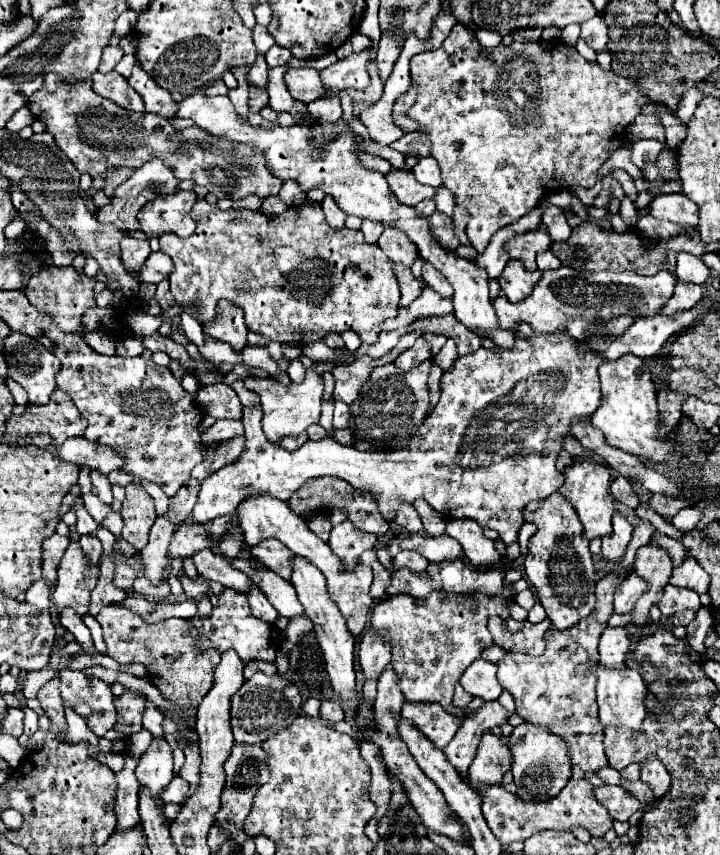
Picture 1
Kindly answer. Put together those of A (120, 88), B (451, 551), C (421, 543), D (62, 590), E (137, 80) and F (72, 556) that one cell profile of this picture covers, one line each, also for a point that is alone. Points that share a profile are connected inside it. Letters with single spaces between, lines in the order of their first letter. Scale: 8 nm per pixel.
A
B C
D F
E

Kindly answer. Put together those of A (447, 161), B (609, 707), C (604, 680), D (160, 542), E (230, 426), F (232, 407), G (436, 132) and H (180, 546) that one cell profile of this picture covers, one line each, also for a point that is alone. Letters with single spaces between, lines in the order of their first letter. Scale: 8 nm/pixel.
A G
B C
D
E
F
H

